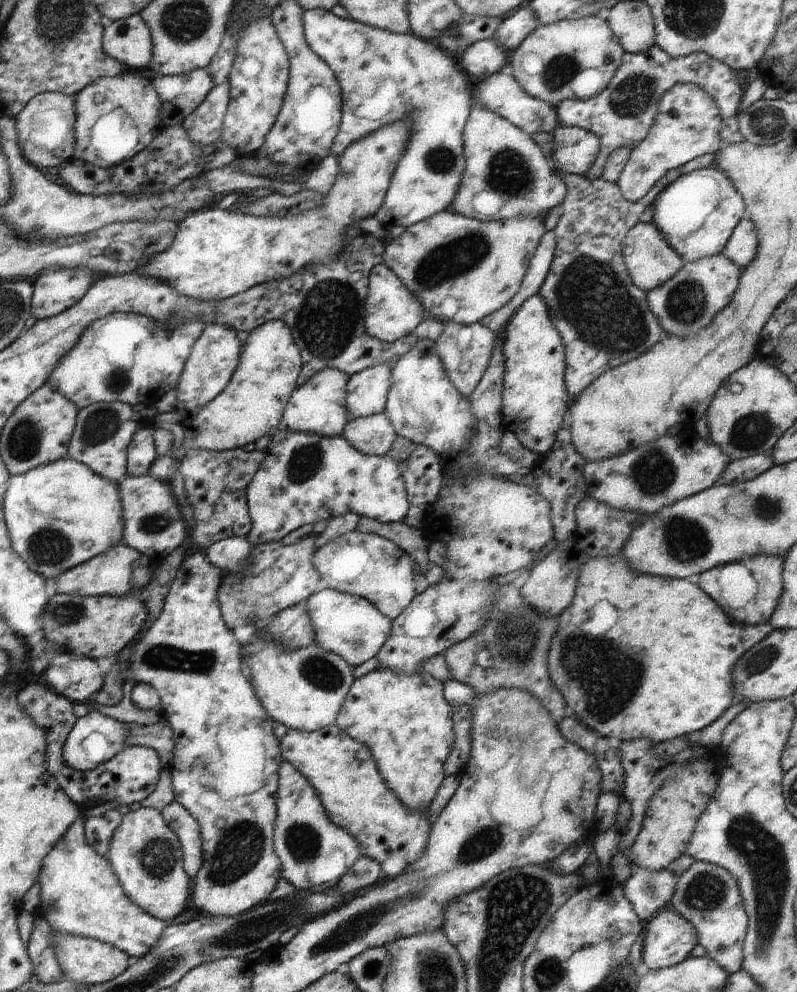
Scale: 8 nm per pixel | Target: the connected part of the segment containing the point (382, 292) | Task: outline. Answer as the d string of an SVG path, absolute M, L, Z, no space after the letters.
M384 263L376 265L369 274L369 289L365 300L367 333L386 343L409 335L428 316L419 298Z

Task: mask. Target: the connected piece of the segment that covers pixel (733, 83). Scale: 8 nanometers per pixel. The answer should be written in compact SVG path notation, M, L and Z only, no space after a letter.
M654 44L646 52L637 55L624 53L620 66L603 91L589 99L582 97L580 99L564 99L555 106L560 125L578 127L592 132L600 141L596 160L582 176L591 181L600 179L606 159L615 148L627 146L632 150L636 145L639 145L655 123L654 119L660 98L678 83L697 84L714 99L721 118L722 143L735 145L744 142L745 138L740 134L738 120L738 114L742 111L741 98L745 85L743 75L733 71L727 64L717 61L709 54L692 53L679 59L673 59Z

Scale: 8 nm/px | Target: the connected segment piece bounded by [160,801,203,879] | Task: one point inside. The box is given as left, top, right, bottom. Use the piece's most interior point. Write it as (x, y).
(180, 821)

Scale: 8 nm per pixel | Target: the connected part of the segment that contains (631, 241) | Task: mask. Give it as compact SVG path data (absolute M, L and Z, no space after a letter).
M636 223L623 240L624 262L632 282L649 291L671 279L683 266L682 257L663 239L652 223Z

